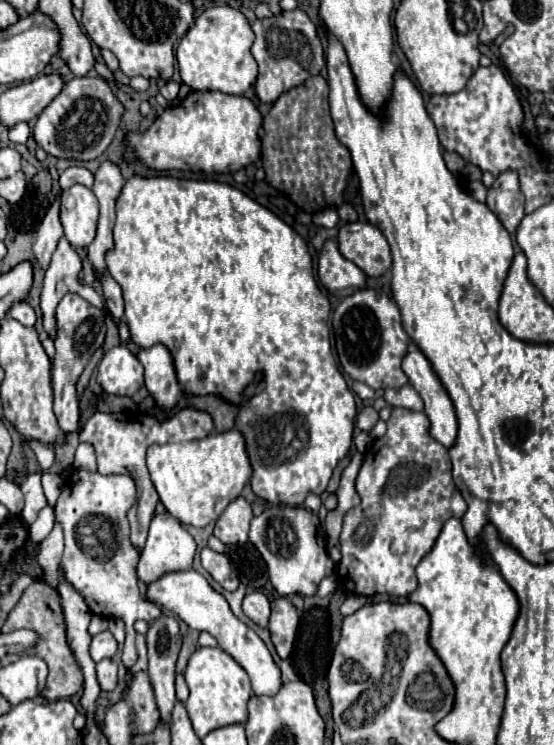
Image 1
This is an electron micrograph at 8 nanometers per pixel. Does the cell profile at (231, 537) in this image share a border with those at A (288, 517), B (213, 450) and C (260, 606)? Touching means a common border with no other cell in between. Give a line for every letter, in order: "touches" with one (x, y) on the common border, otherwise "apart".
A: touches (249, 527)
B: touches (225, 508)
C: apart

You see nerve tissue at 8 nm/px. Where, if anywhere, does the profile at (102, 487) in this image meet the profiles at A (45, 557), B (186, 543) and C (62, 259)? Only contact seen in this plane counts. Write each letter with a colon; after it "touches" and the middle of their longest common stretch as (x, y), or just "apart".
A: touches (63, 538)
B: touches (137, 564)
C: apart

